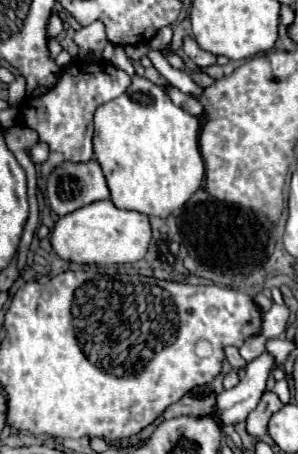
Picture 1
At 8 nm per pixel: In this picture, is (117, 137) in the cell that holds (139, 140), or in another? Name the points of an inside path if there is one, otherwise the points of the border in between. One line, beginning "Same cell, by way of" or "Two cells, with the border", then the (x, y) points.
Same cell, by way of (128, 136)

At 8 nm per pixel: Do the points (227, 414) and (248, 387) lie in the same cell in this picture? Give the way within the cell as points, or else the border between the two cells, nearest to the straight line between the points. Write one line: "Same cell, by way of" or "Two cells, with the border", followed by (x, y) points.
Same cell, by way of (233, 411), (255, 397)

